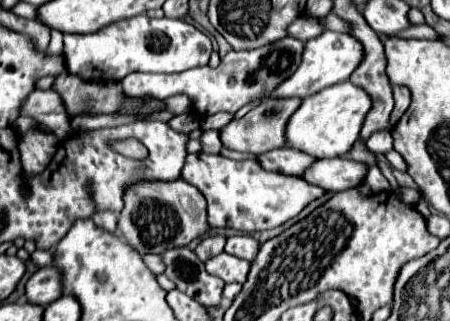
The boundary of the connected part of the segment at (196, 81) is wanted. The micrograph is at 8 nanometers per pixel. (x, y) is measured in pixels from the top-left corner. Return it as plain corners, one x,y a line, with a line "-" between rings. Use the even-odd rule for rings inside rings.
284,37
276,43
250,49
250,51
230,51
222,57
218,67
194,67
182,73
130,73
120,83
124,87
124,93
128,97
142,97
150,95
154,99
166,99
178,93
186,93
192,101
192,113
198,117
214,115
218,111
236,113
242,105
248,101
258,101
258,97
264,97
278,85
278,81
284,81
294,73
298,67
298,61
302,59
304,43
296,41
294,37

